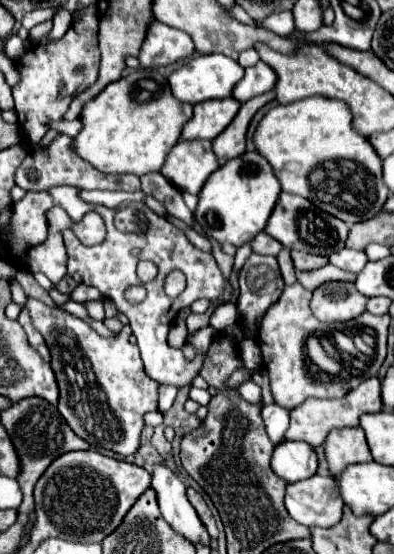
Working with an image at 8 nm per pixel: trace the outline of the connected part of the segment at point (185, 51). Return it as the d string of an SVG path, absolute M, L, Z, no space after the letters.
M152 18L138 60L140 66L144 68L158 68L158 66L168 66L180 58L186 58L192 52L194 44L188 34L174 30L164 22Z

